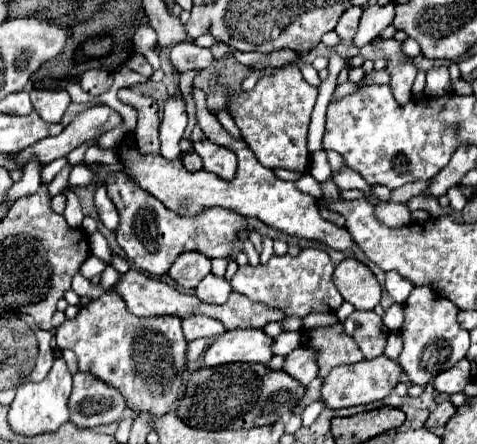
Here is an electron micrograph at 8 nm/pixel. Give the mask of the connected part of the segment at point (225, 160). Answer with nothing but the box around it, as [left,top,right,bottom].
[193,138,237,182]

